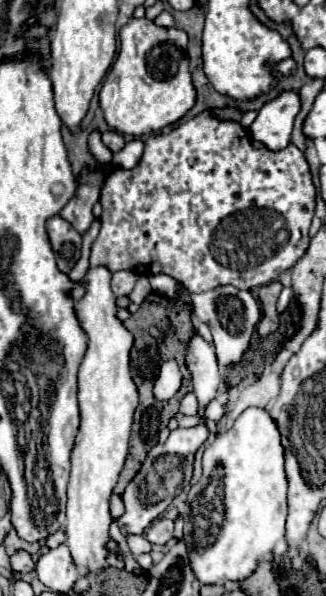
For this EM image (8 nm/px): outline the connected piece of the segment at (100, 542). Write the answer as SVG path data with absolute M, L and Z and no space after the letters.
M95 267L89 269L85 277L85 297L77 301L77 317L81 321L81 327L85 329L89 337L89 347L85 353L85 359L79 367L79 407L81 407L81 431L75 441L75 449L71 453L71 477L69 477L69 501L67 501L67 547L71 551L73 563L83 569L89 577L95 577L105 567L109 567L107 557L111 549L107 543L111 541L109 525L111 525L111 511L109 511L109 499L113 493L113 487L119 479L119 473L123 469L125 457L127 457L127 445L131 437L131 423L133 413L139 403L137 387L129 373L129 351L133 347L133 335L123 327L123 323L117 319L117 305L115 295L111 291L111 271L107 267Z

